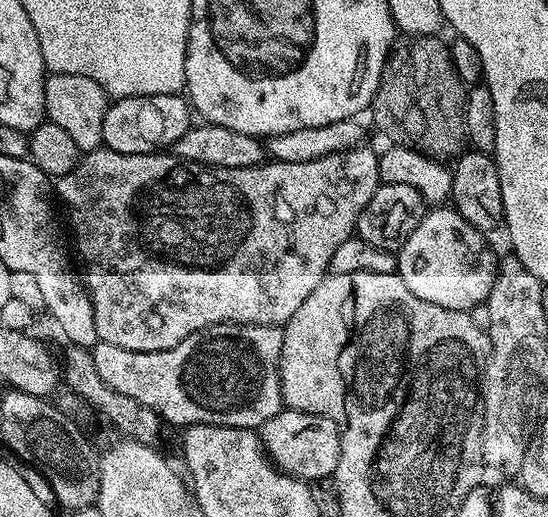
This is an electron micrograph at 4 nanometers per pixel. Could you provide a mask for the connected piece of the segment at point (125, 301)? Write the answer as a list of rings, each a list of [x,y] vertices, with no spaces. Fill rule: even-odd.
[[[361,143],[354,149],[347,149],[341,153],[334,155],[326,155],[322,159],[314,159],[310,163],[282,163],[281,161],[269,160],[262,165],[254,167],[210,167],[209,165],[199,165],[190,161],[181,161],[179,157],[168,151],[157,151],[155,153],[143,153],[142,155],[122,155],[118,151],[110,151],[106,148],[98,148],[85,152],[77,161],[76,165],[69,173],[55,178],[56,185],[55,196],[64,200],[64,205],[68,208],[68,221],[72,224],[72,233],[76,236],[76,253],[80,256],[80,261],[84,264],[84,273],[82,269],[82,281],[88,290],[88,297],[92,301],[94,307],[94,327],[96,328],[96,336],[99,340],[106,343],[114,343],[114,347],[126,347],[126,351],[138,351],[139,353],[153,353],[154,351],[166,351],[170,347],[178,347],[178,343],[182,343],[182,339],[186,339],[190,335],[194,335],[198,331],[202,331],[211,325],[278,325],[283,326],[292,318],[294,311],[298,311],[298,307],[302,307],[302,303],[306,300],[306,295],[310,295],[310,291],[314,291],[314,287],[318,287],[318,283],[329,272],[334,251],[338,251],[338,246],[346,243],[348,237],[353,236],[356,220],[360,217],[360,212],[366,207],[366,203],[370,203],[370,199],[374,195],[376,188],[382,183],[380,179],[380,158],[377,150],[367,149],[367,144]]]

